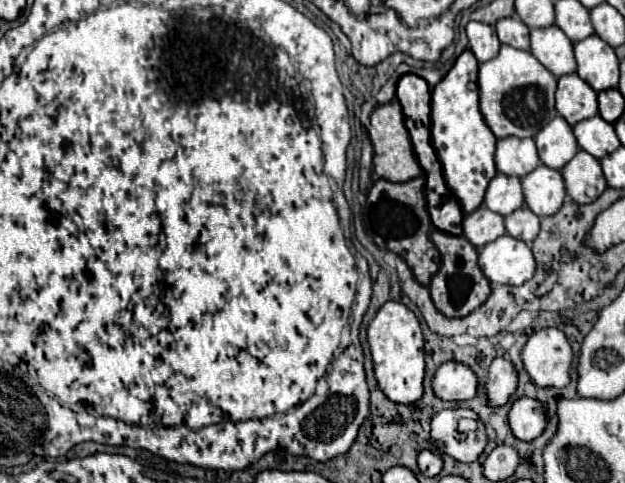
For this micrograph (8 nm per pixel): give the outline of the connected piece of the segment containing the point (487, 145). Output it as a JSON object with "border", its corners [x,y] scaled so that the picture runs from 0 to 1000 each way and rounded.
{"border":[[[744,104],[715,157],[690,186],[690,294],[709,344],[712,377],[747,443],[770,427],[779,381],[795,360],[789,335],[795,290],[766,232],[763,141],[766,128],[757,108]]]}

